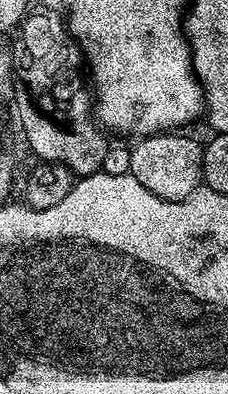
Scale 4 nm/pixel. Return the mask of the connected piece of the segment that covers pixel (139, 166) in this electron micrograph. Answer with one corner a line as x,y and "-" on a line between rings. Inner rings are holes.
184,132
150,134
139,139
137,146
131,147
128,173
154,196
167,202
181,202
199,190
204,176
204,147
198,141
187,138

